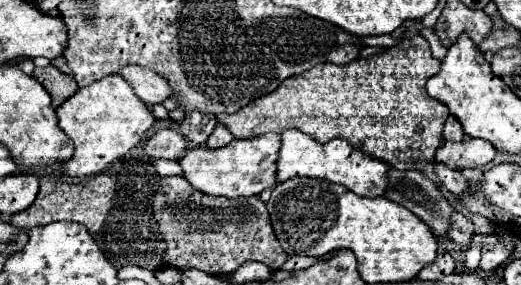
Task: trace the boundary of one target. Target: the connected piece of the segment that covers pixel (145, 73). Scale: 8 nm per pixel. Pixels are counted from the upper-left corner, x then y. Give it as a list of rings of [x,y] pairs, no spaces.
[[[128,65],[128,67],[120,69],[120,75],[124,75],[128,79],[132,89],[136,91],[136,95],[148,105],[156,105],[156,103],[162,103],[164,99],[172,97],[172,89],[168,87],[168,81],[162,75],[158,75],[156,71],[150,71],[140,65]]]

